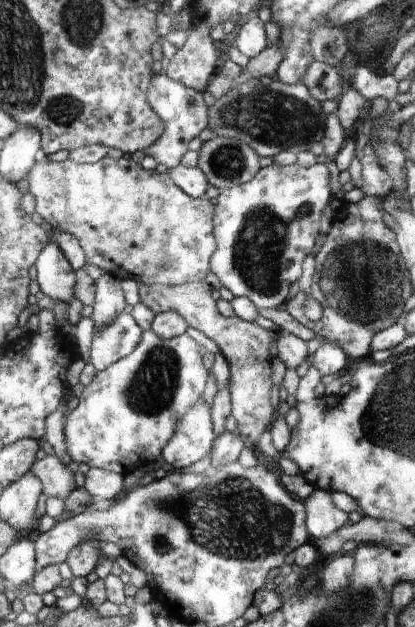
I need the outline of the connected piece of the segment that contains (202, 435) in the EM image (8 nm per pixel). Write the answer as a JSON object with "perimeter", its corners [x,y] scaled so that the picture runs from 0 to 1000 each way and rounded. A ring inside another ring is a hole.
{"perimeter":[[[484,633],[429,667],[417,697],[390,715],[393,737],[419,748],[477,737],[513,711],[516,695],[506,673],[506,644],[492,644],[492,635]]]}

